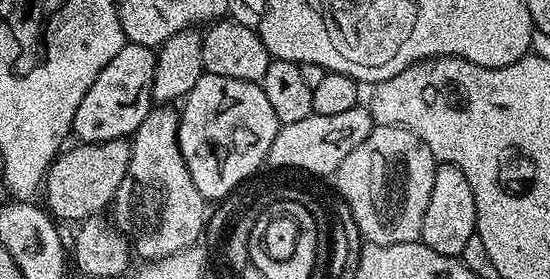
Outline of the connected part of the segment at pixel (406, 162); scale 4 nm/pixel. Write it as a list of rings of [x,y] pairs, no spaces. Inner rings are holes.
[[[375,125],[368,139],[340,163],[336,174],[338,197],[351,209],[355,227],[369,244],[412,243],[422,235],[435,168],[432,151],[412,131],[395,125]]]

